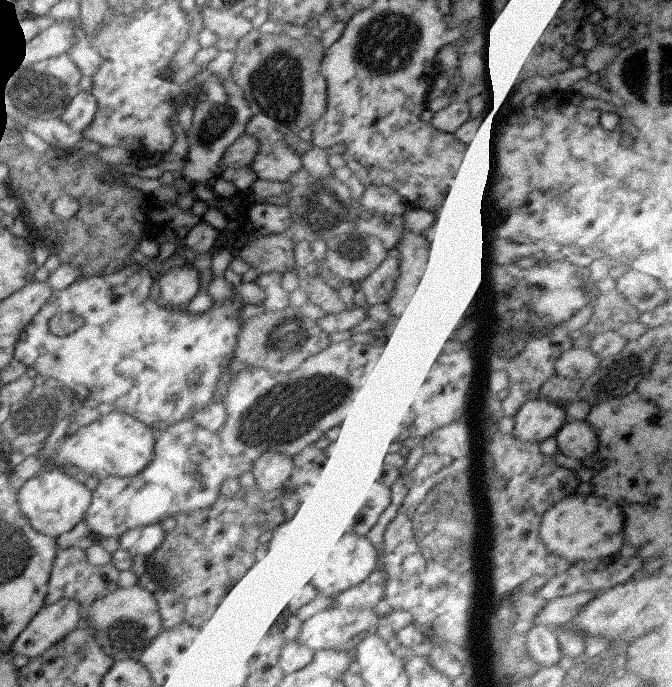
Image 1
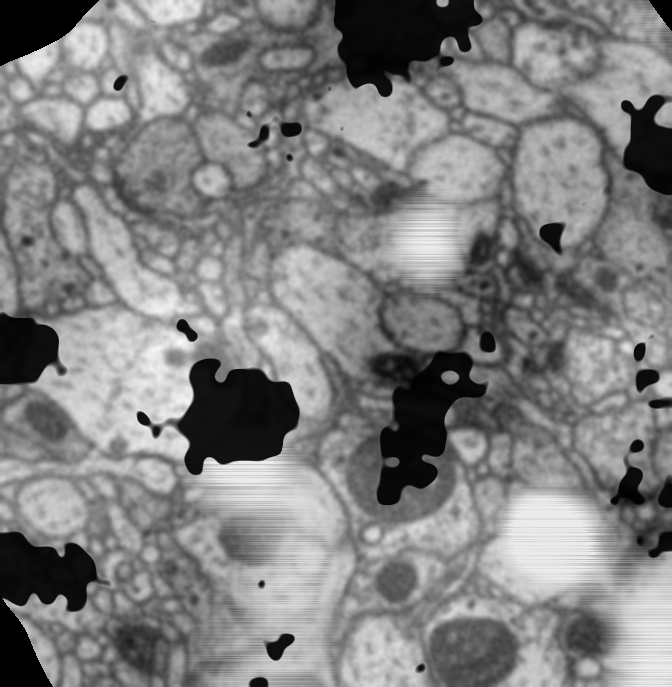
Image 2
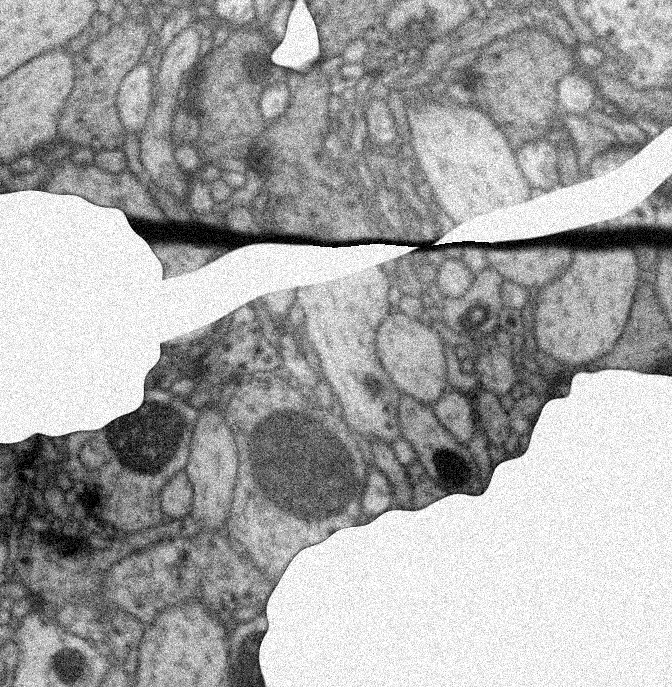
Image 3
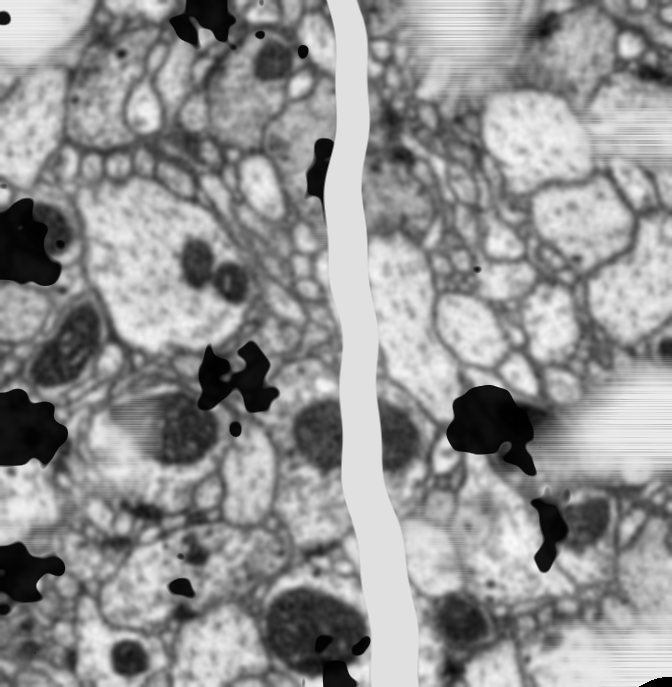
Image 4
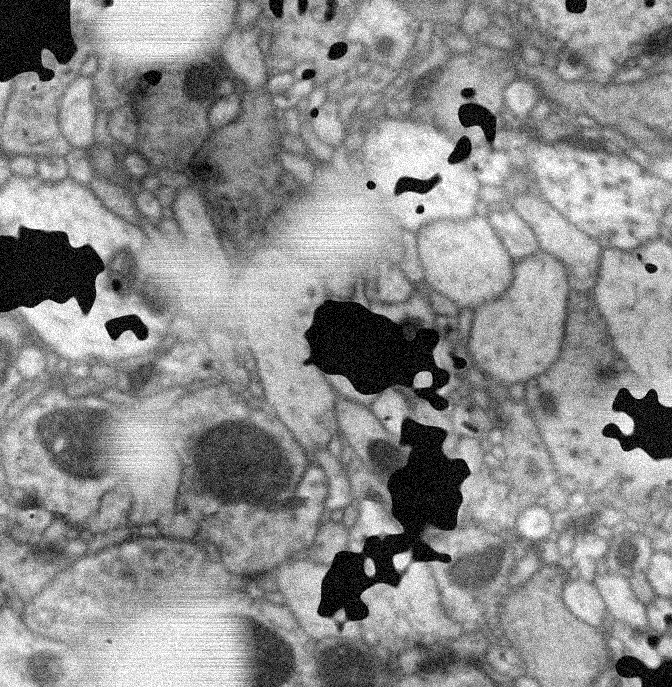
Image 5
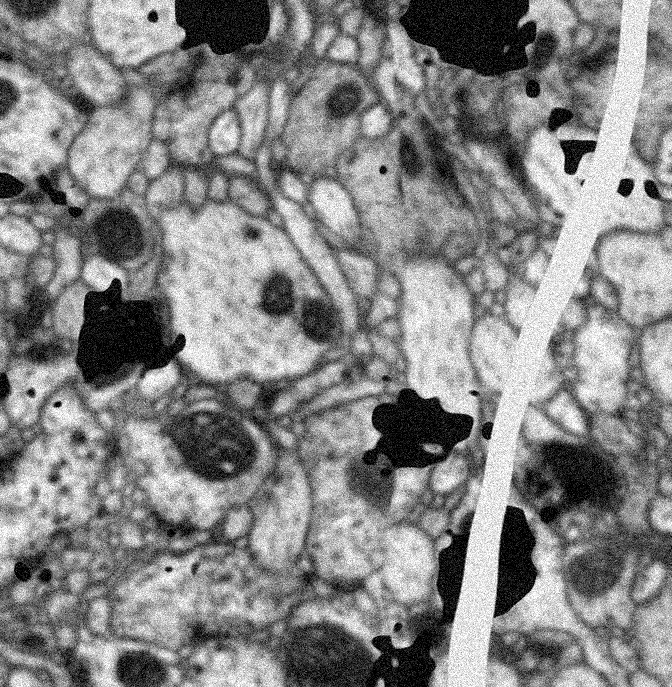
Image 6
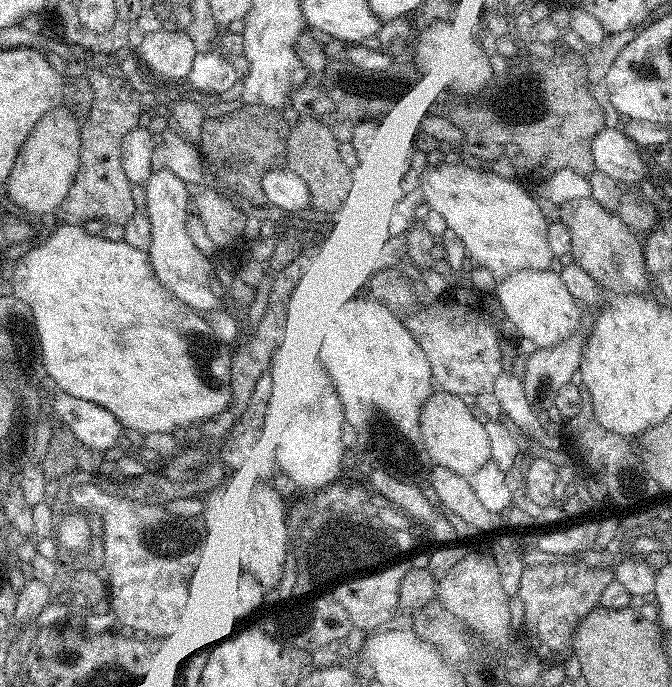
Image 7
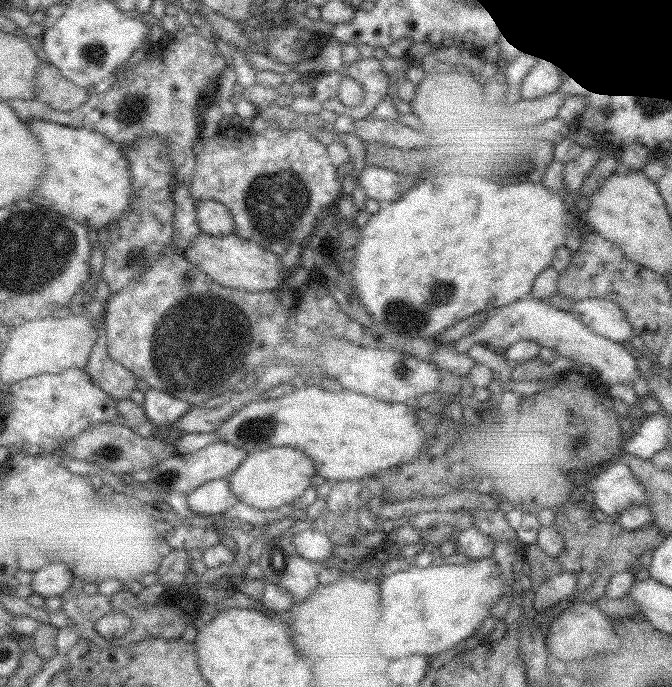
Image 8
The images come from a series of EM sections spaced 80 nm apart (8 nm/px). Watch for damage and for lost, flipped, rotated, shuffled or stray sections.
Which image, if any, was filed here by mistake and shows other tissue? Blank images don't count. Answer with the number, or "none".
1

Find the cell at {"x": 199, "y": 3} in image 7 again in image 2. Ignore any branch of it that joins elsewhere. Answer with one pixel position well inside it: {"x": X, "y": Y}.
{"x": 81, "y": 87}

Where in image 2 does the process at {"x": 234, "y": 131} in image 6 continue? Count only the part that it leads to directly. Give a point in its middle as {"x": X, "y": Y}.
{"x": 69, "y": 228}

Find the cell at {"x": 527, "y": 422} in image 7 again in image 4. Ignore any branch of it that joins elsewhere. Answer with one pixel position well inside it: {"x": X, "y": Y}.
{"x": 501, "y": 243}

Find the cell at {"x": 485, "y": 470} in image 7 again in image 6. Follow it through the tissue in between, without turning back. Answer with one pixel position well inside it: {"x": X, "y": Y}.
{"x": 563, "y": 410}

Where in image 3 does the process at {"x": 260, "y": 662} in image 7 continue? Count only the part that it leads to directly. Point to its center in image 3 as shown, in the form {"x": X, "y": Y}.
{"x": 187, "y": 655}

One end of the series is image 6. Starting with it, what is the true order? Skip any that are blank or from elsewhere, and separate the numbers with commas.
6, 4, 5, 3, 8, 2, 7

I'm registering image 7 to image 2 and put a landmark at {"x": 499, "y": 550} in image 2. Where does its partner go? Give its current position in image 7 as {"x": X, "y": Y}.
{"x": 392, "y": 643}

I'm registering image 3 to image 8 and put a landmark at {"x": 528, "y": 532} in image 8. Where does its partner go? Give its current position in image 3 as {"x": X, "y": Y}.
{"x": 356, "y": 76}

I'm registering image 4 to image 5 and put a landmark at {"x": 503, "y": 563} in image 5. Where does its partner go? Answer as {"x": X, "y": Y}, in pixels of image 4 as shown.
{"x": 610, "y": 513}

